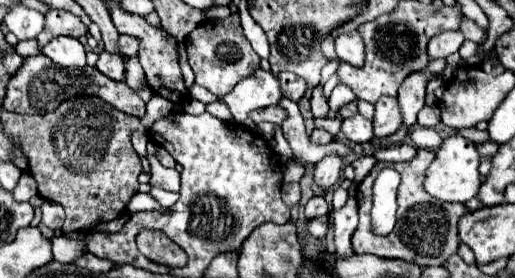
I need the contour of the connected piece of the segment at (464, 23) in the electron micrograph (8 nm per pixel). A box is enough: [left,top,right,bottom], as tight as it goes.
[459,17,487,44]

